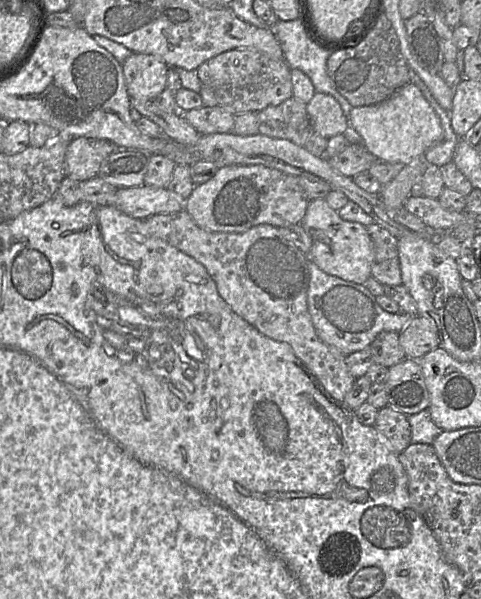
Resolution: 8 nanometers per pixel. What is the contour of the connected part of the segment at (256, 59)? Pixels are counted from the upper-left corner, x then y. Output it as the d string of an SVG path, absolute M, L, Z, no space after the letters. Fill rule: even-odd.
M236 48L223 52L201 64L197 75L202 86L213 92L218 105L235 116L260 112L293 97L291 69L287 62L274 60L257 50Z

